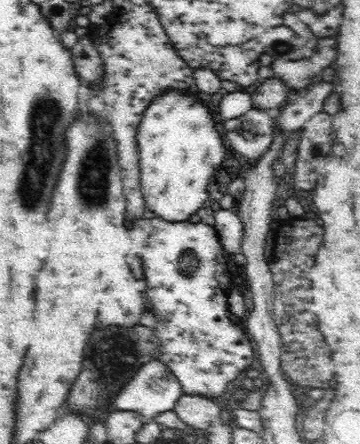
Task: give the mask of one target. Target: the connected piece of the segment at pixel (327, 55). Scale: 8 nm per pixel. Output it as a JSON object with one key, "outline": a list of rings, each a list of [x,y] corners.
{"outline":[[[320,38],[317,48],[299,60],[273,61],[270,64],[274,77],[281,79],[291,91],[305,92],[321,81],[324,68],[335,60],[335,38]]]}

